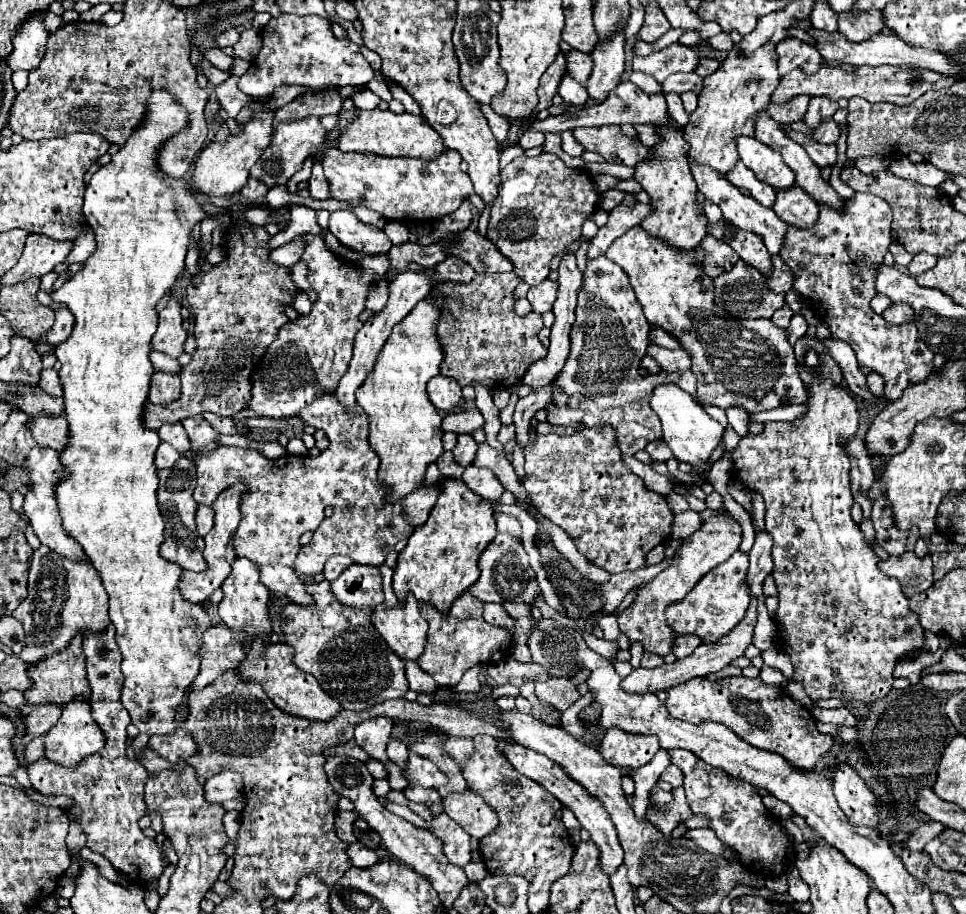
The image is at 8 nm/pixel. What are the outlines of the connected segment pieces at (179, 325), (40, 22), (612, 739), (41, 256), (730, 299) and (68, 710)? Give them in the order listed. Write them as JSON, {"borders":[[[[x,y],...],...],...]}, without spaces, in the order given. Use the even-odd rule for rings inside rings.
{"borders":[[[[171,299],[169,305],[163,311],[159,311],[159,329],[153,335],[153,349],[177,359],[183,353],[185,341],[187,331],[183,329],[181,305],[175,299]]],[[[35,11],[17,27],[17,35],[13,35],[13,51],[7,57],[7,63],[13,71],[27,69],[39,65],[45,53],[45,41],[47,41],[47,29],[45,29],[45,13],[47,11]]],[[[611,727],[605,733],[599,751],[607,763],[625,769],[623,775],[629,775],[627,769],[637,769],[649,763],[659,749],[657,737],[653,735],[625,735],[625,731]]],[[[29,235],[21,259],[3,275],[1,287],[9,287],[19,281],[49,273],[57,263],[65,261],[71,247],[71,241],[55,241],[45,235]]],[[[741,259],[729,273],[715,277],[715,289],[717,289],[715,303],[721,309],[729,311],[733,317],[741,319],[771,319],[775,309],[781,309],[785,305],[783,295],[775,295],[773,291],[769,291],[765,277],[755,267],[749,267],[749,263],[741,263]]],[[[77,697],[77,699],[73,699],[73,703],[65,705],[61,719],[45,735],[45,749],[47,749],[45,757],[55,761],[55,763],[67,765],[67,767],[75,767],[85,755],[97,753],[103,747],[105,747],[105,735],[103,735],[101,727],[97,727],[97,723],[93,721],[89,701],[83,697]]]]}

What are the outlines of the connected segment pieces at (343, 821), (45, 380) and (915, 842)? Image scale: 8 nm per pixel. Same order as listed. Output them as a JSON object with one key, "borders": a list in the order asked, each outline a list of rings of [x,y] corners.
{"borders":[[[[339,811],[335,815],[335,833],[341,841],[345,841],[345,843],[357,841],[357,837],[353,835],[353,821],[355,819],[357,819],[357,813],[353,813],[353,811]]],[[[43,369],[43,371],[41,371],[39,387],[41,387],[47,395],[53,395],[53,397],[61,397],[61,395],[63,395],[63,391],[61,391],[61,381],[59,381],[59,375],[57,375],[55,369]]],[[[935,821],[921,823],[921,825],[911,833],[911,837],[909,837],[903,845],[909,847],[911,851],[923,851],[923,847],[925,847],[933,837],[937,837],[943,829],[945,829],[943,823],[935,823]]]]}

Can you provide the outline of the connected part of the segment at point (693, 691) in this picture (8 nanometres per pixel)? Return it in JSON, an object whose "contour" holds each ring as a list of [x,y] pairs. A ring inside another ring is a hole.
{"contour":[[[743,675],[717,681],[691,679],[689,683],[669,687],[667,709],[673,717],[691,723],[701,721],[723,723],[749,745],[779,753],[789,763],[801,769],[811,769],[815,761],[833,745],[831,735],[817,731],[811,711],[805,709],[801,703],[793,701],[793,697],[785,689],[769,687],[761,679],[747,679]]]}

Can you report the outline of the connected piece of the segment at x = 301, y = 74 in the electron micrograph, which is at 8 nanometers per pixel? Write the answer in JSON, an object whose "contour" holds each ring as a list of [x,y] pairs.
{"contour":[[[279,15],[271,19],[261,31],[263,47],[253,59],[249,71],[239,77],[239,89],[255,99],[269,97],[275,87],[301,85],[311,89],[343,87],[343,85],[367,85],[375,77],[375,69],[365,61],[359,45],[351,39],[337,39],[331,31],[331,23],[317,15]]]}

